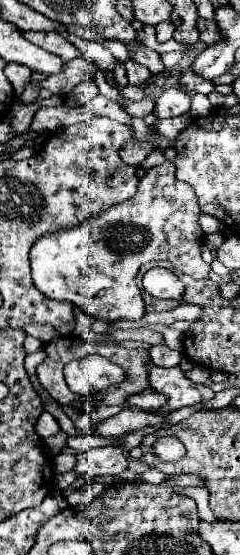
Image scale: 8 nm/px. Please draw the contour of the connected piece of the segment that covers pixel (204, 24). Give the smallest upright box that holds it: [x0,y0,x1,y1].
[197,18,221,46]

